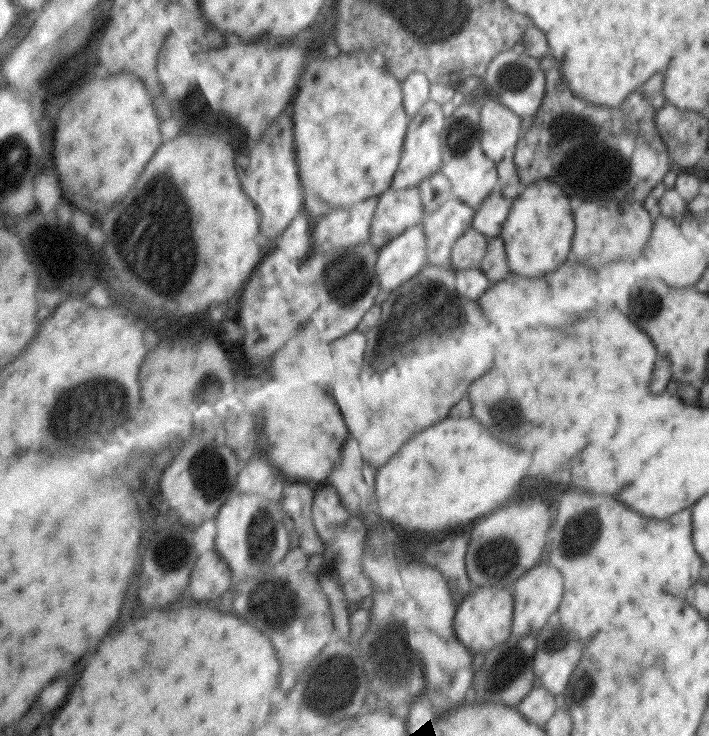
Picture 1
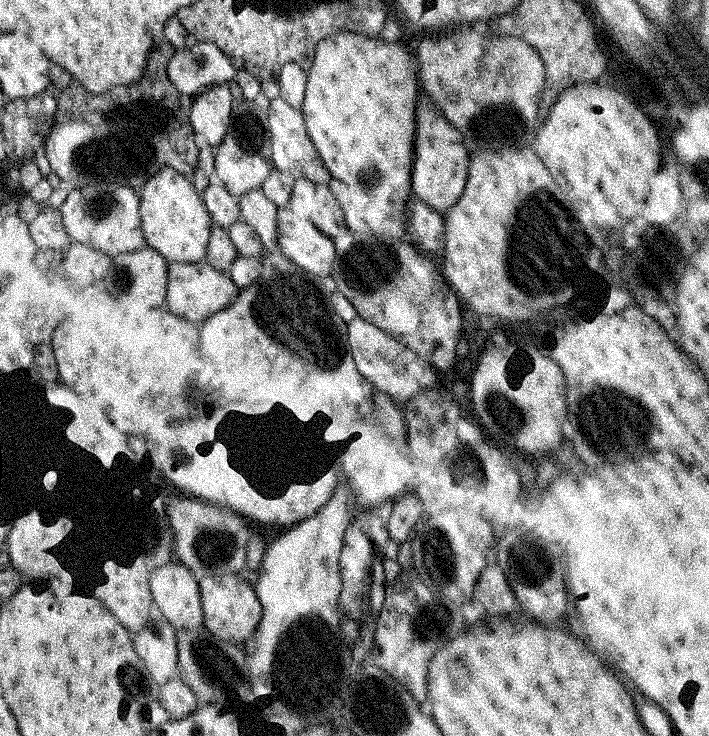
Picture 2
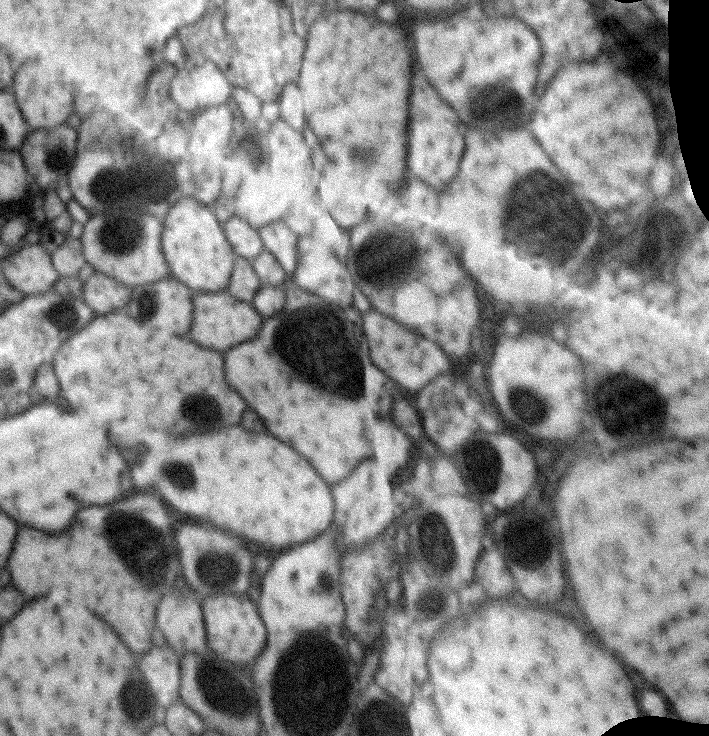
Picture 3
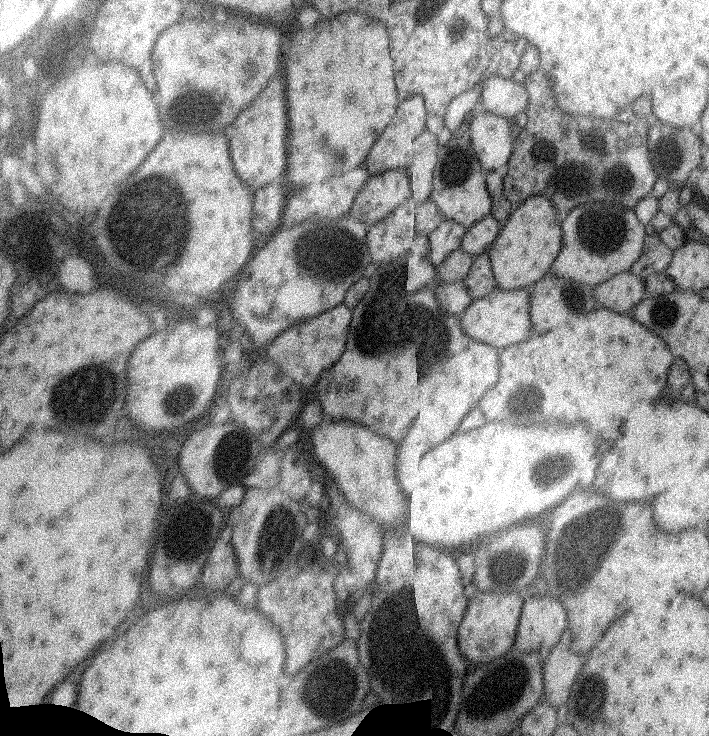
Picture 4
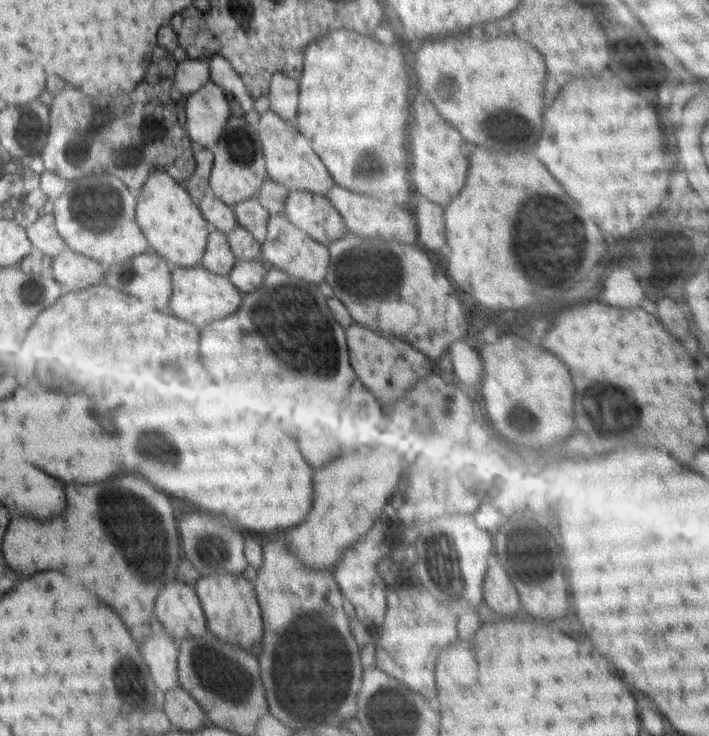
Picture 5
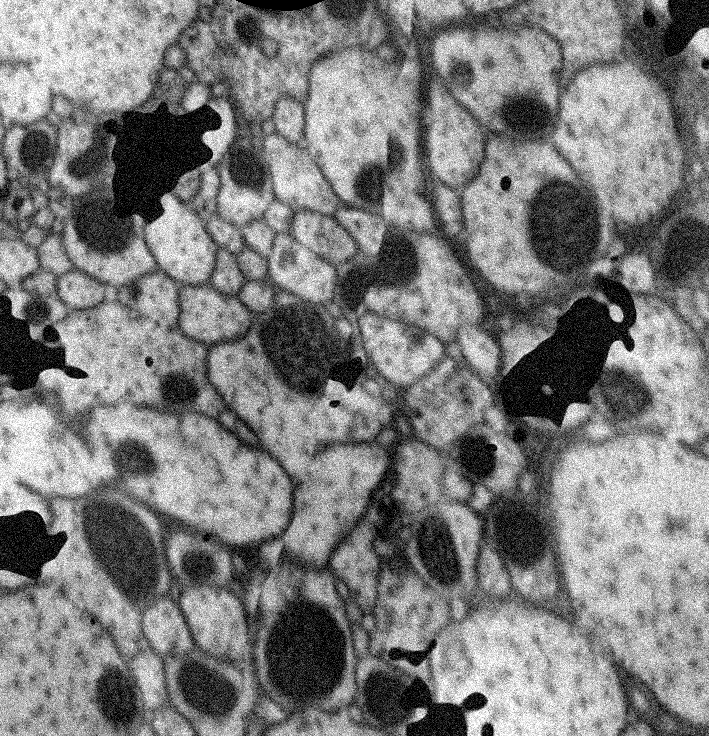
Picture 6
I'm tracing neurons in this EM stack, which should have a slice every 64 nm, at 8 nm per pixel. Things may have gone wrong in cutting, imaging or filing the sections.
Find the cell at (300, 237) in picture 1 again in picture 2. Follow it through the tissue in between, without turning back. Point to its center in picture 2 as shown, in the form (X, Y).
(428, 226)

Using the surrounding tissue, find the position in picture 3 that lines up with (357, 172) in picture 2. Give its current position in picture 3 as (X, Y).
(352, 153)

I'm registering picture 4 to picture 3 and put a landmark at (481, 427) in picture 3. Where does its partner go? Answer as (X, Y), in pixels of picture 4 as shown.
(233, 420)

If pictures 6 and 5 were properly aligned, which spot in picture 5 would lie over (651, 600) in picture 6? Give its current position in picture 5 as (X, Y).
(659, 618)

